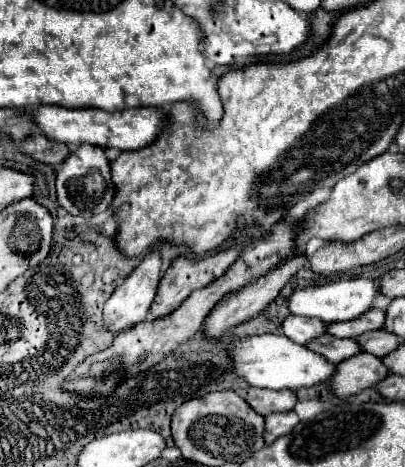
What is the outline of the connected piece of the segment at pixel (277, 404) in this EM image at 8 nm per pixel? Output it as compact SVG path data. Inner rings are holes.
M251 387L245 395L245 401L255 413L265 417L275 411L291 411L297 403L297 397L293 391L263 391Z

